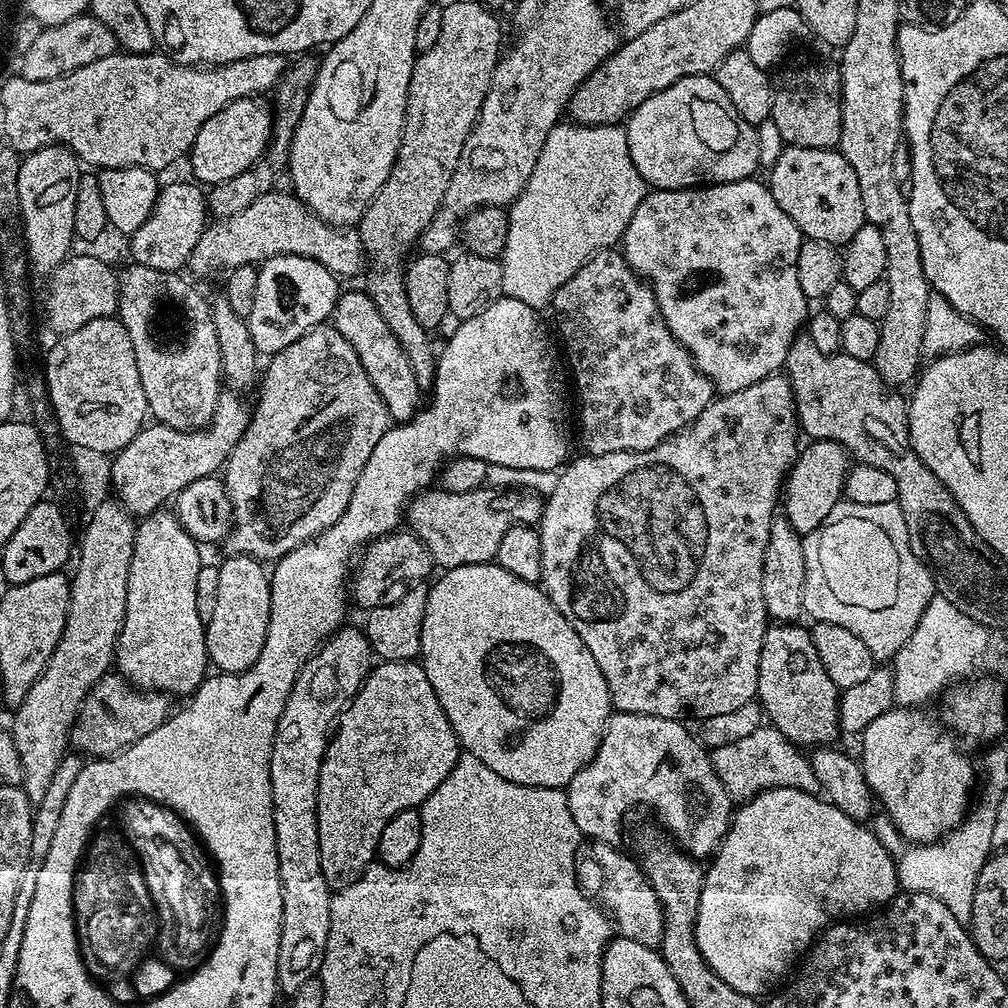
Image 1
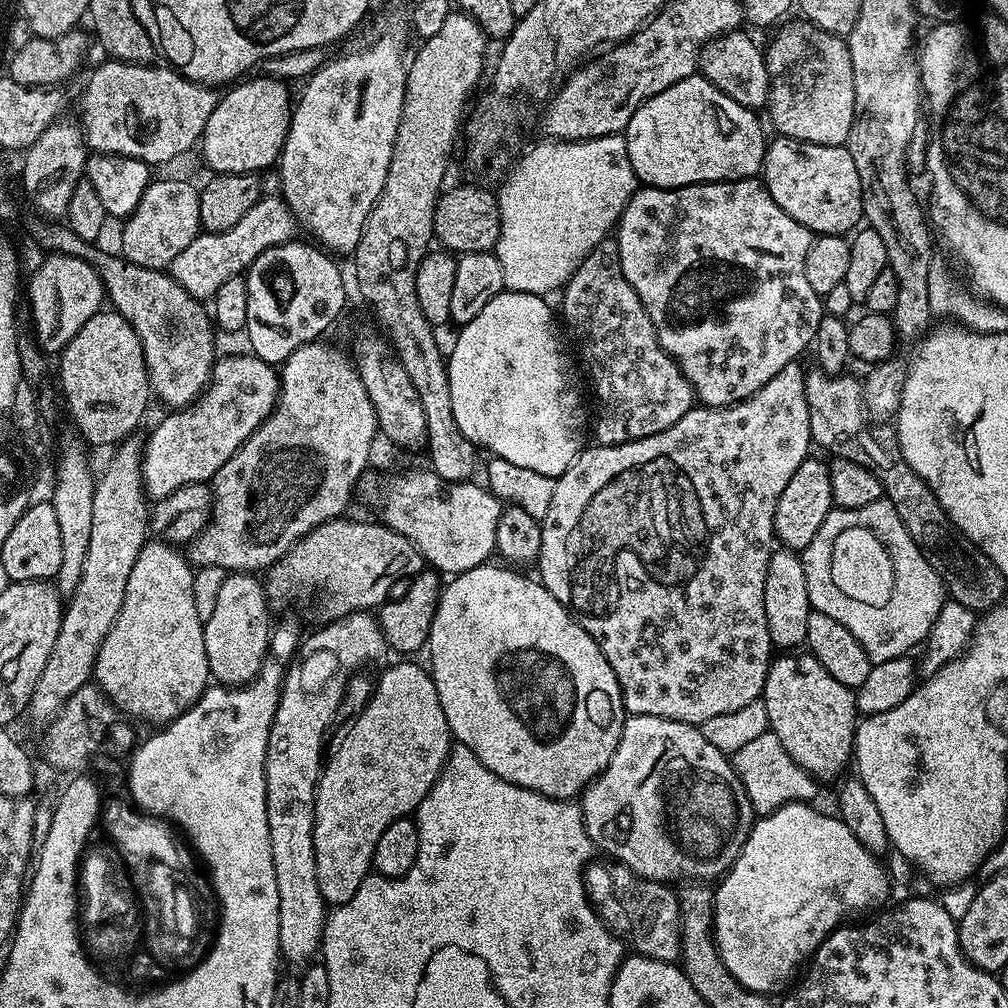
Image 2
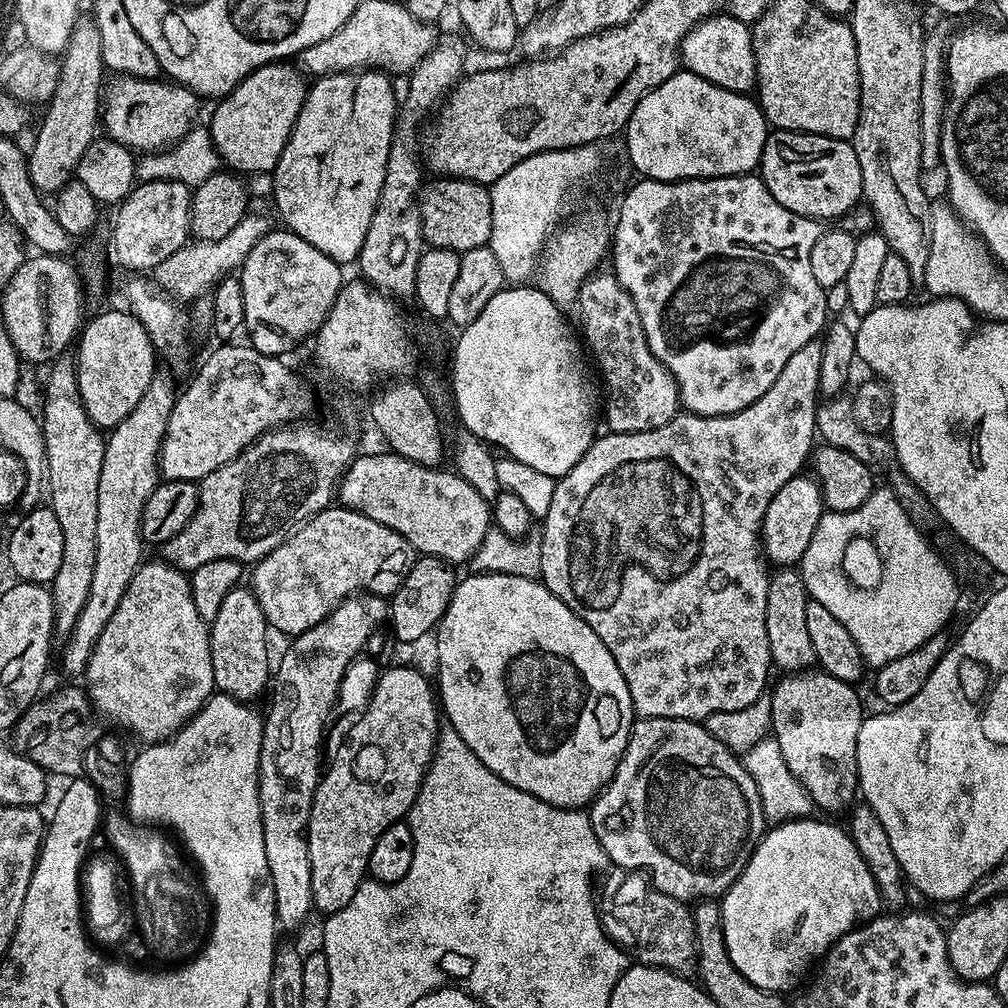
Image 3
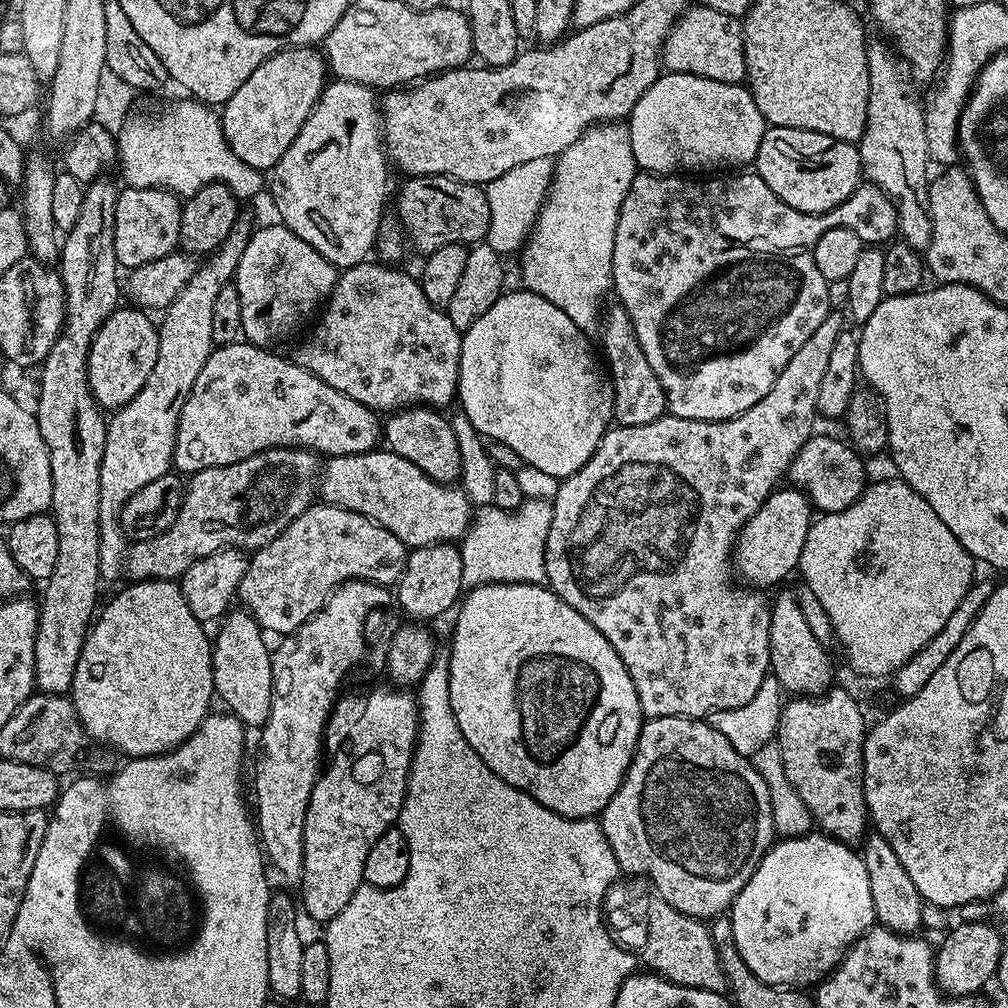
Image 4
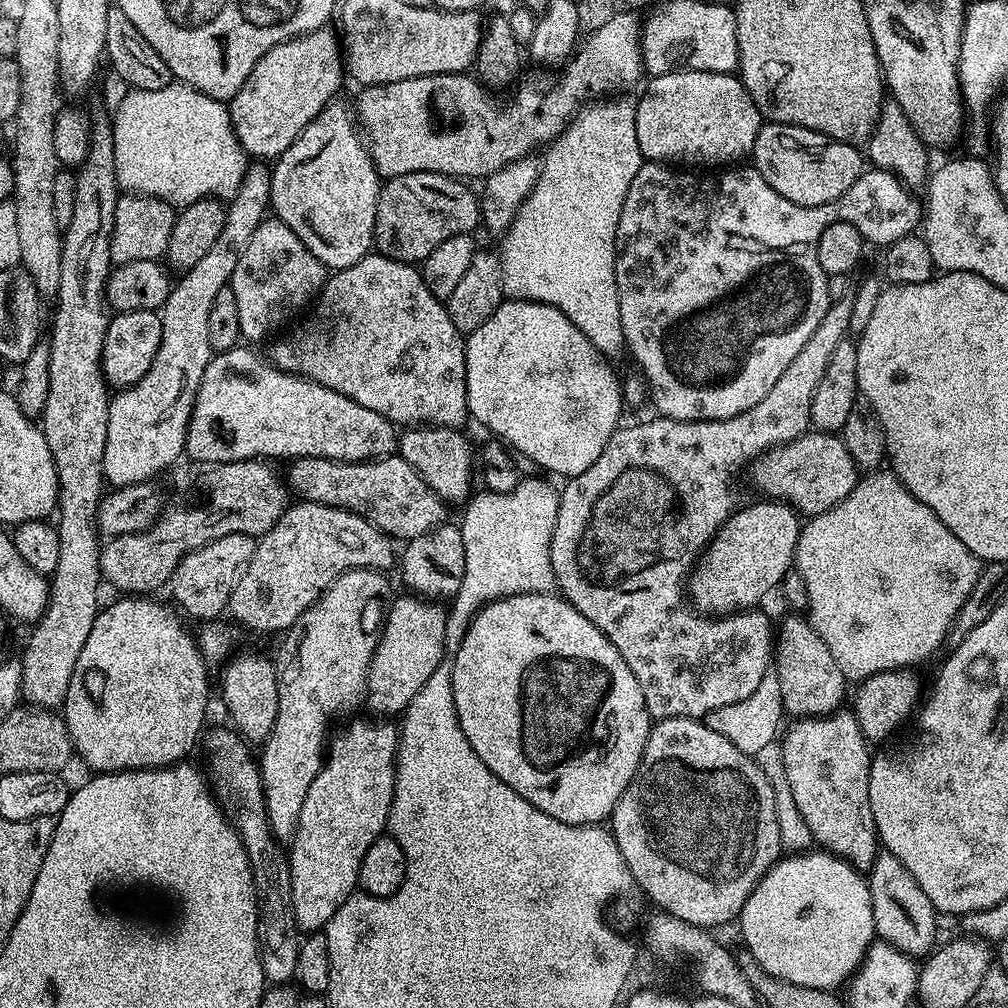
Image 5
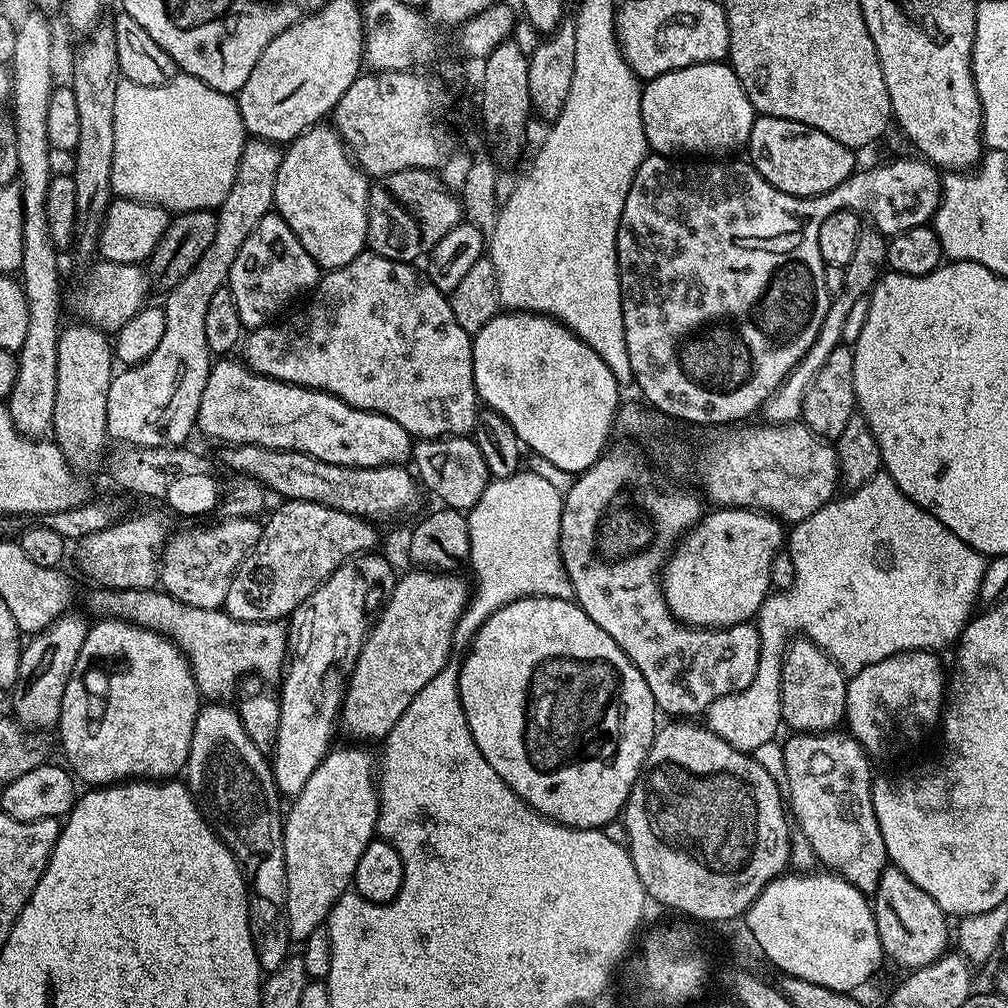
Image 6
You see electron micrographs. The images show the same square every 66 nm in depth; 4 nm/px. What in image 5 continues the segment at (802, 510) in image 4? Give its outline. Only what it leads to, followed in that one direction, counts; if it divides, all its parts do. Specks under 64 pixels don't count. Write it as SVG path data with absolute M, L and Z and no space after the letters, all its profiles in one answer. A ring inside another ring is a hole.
M771 498L761 499L761 504L749 508L737 507L728 520L716 532L716 537L700 554L690 577L690 603L697 612L719 618L741 610L752 610L767 592L776 592L787 572L793 571L796 547L802 527L796 509Z

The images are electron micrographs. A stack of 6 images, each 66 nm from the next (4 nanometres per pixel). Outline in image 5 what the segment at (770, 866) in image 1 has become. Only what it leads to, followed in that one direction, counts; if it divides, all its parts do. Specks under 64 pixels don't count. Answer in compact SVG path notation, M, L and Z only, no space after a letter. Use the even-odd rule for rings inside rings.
M823 850L788 854L777 860L756 883L750 898L746 898L738 917L739 924L740 936L755 967L775 980L825 990L847 985L876 936L867 879L841 856Z

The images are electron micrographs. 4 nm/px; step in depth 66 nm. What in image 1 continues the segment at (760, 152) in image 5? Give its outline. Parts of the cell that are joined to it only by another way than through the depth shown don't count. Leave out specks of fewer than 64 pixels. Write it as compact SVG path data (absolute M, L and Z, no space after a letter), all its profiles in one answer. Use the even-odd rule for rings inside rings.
M786 146L767 174L766 183L774 194L774 202L790 214L807 239L843 246L866 223L858 174L838 150Z

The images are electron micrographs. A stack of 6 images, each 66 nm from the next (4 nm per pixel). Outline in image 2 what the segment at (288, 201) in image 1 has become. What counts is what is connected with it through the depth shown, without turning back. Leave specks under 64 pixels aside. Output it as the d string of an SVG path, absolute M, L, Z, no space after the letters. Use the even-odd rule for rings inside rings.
M264 196L257 204L250 206L250 210L246 210L246 214L235 226L230 226L230 230L201 231L194 242L190 242L190 246L186 246L186 250L174 258L170 274L194 299L211 301L222 282L247 273L254 258L258 258L262 250L270 250L293 239L297 235L296 228L298 221L287 202L280 196Z

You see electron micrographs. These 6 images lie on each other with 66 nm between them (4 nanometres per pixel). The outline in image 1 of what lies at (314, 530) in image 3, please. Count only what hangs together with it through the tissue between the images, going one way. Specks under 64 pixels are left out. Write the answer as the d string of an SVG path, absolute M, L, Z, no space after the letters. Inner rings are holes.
M397 530L389 532L387 536L379 536L363 549L362 559L359 561L360 569L355 569L350 580L350 596L364 607L371 610L385 599L384 596L395 584L403 585L405 582L420 582L425 578L431 568L434 568L432 555L428 547L410 530Z

